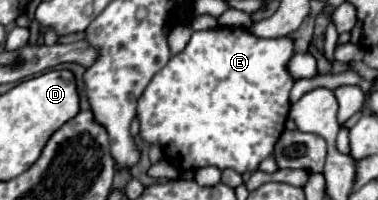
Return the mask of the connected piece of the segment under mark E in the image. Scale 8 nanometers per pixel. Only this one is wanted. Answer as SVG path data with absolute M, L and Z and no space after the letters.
M242 27L196 31L186 49L152 77L138 99L136 115L140 119L140 135L150 145L162 145L168 163L180 171L194 171L208 165L218 169L230 167L238 173L256 171L260 161L272 155L274 143L284 131L290 109L290 89L294 85L294 79L286 73L286 61L290 61L292 55L292 39L288 37L260 39Z

